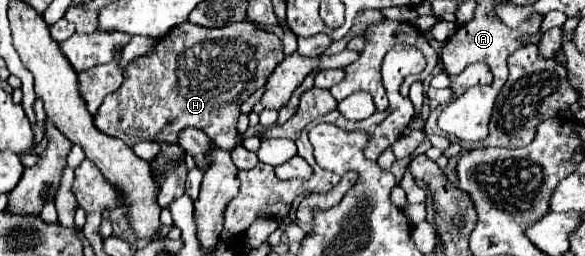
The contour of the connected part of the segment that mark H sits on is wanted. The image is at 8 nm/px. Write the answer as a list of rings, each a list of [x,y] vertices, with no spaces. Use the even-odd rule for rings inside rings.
[[[248,20],[234,22],[222,28],[204,28],[186,22],[162,36],[152,54],[134,58],[126,64],[122,86],[106,96],[106,100],[98,108],[98,116],[94,116],[94,126],[108,136],[120,138],[130,148],[142,140],[176,144],[178,134],[184,128],[198,128],[206,136],[210,136],[210,140],[218,148],[232,150],[240,140],[240,136],[236,134],[240,104],[252,94],[252,86],[262,86],[262,82],[268,80],[268,70],[274,70],[283,60],[280,38]]]

